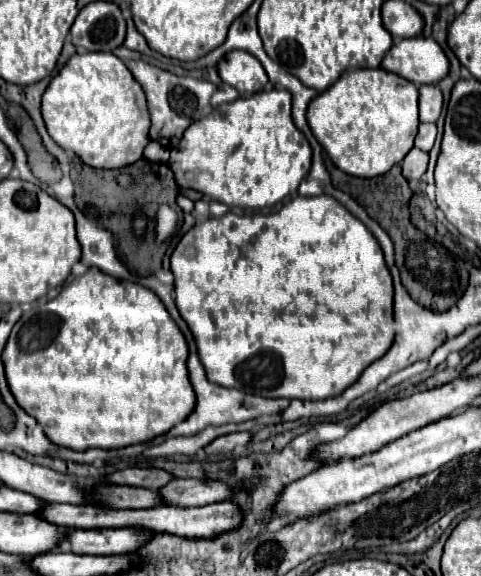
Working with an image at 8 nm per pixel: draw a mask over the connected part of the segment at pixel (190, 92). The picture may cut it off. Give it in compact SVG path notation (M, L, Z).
M130 61L128 67L130 67L134 79L146 91L148 109L150 109L150 117L152 117L150 137L154 141L158 141L162 147L176 147L180 143L184 131L192 123L200 121L202 117L212 113L210 97L216 91L214 83L192 79L192 77L176 77L176 75L172 75L160 67L154 67L150 63L144 63L144 61Z

